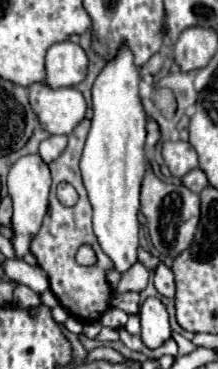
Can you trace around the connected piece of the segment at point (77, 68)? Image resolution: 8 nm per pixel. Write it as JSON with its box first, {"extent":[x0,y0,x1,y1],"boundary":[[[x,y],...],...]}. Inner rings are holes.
{"extent":[45,40,87,88],"boundary":[[[69,40],[53,44],[45,56],[45,80],[49,88],[77,86],[87,76],[87,56],[79,44]]]}

